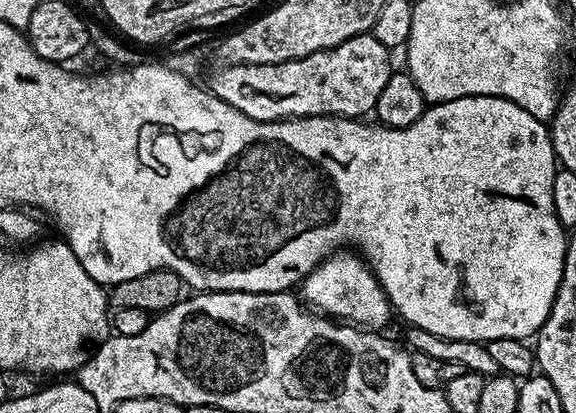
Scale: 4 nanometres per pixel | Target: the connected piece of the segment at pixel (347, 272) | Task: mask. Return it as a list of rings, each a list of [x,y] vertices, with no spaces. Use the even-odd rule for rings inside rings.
[[[334,252],[316,266],[300,283],[299,294],[314,311],[345,324],[360,326],[374,332],[389,322],[389,297],[375,277],[368,262],[356,252]]]

